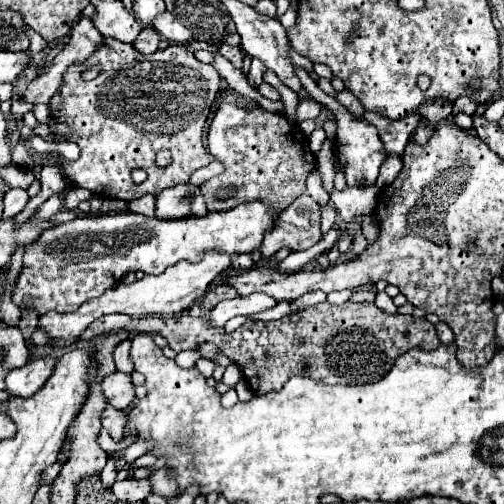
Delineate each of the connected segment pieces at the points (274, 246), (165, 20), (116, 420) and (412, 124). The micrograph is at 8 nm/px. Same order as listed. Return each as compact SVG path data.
M308 194L300 196L292 206L280 212L270 232L266 232L260 252L264 258L274 256L280 248L308 250L322 238L320 206Z
M170 12L158 14L158 16L154 18L154 22L152 22L152 28L154 28L156 32L160 32L166 40L176 42L176 44L188 44L188 42L194 40L192 32L190 32L184 24L180 24Z
M108 406L102 414L102 426L110 432L110 436L114 438L114 442L122 440L124 434L124 426L128 422L128 414L124 414L122 410L116 410L112 406Z
M366 112L364 120L368 120L370 124L374 124L378 128L380 140L384 142L388 154L398 154L400 156L406 142L410 140L410 136L416 132L416 128L420 124L420 114L414 112L414 114L410 114L402 120L390 120L390 118L384 118L380 114Z

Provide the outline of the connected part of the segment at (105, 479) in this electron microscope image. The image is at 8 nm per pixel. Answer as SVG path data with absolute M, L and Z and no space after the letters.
M108 454L108 460L104 467L104 470L100 472L102 485L106 489L110 489L113 486L114 482L116 482L117 470L114 464L115 463L113 459L110 457L110 454Z

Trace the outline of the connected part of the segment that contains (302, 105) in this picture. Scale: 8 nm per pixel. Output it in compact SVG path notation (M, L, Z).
M302 98L298 100L298 108L296 108L296 120L302 122L302 120L316 120L318 114L322 110L322 104L312 100L312 98Z

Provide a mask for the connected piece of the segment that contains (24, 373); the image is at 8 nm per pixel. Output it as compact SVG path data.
M52 356L32 358L22 368L8 372L6 386L16 396L22 396L22 398L34 396L46 384L46 380L52 376L54 366L56 366L56 358L52 358Z

